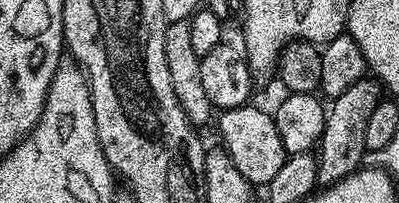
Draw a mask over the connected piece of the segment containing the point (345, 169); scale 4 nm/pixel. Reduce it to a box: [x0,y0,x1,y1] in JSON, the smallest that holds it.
[316,77,383,184]

